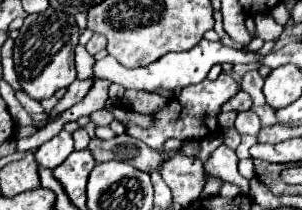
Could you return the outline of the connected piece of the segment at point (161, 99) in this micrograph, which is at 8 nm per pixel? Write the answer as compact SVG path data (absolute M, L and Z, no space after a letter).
M127 90L125 96L121 98L121 104L127 104L127 108L139 110L139 112L157 112L161 108L167 106L171 98L167 96L159 96L159 94L145 94L145 92L137 92L137 90Z

